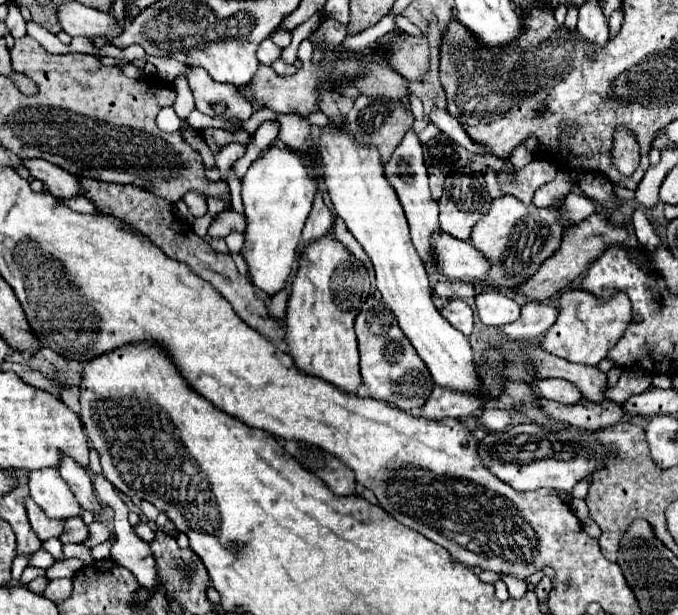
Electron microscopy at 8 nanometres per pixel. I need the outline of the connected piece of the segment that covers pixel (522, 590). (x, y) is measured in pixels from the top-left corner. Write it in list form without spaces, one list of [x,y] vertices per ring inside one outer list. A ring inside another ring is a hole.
[[[501,575],[501,579],[505,581],[507,589],[509,589],[509,595],[513,599],[521,599],[525,593],[527,593],[527,583],[525,581],[519,581],[519,579],[513,579],[509,575]]]

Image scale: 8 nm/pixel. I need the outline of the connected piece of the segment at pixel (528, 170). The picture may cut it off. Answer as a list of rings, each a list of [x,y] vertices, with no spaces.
[[[543,157],[533,159],[527,167],[523,169],[513,169],[511,165],[507,165],[505,171],[497,173],[499,185],[507,195],[513,195],[517,199],[521,199],[523,203],[531,203],[533,201],[533,193],[555,179],[555,165],[549,163]]]

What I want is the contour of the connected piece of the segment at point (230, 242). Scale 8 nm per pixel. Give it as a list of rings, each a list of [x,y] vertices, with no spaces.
[[[233,232],[224,240],[230,253],[240,253],[244,243],[244,234]]]

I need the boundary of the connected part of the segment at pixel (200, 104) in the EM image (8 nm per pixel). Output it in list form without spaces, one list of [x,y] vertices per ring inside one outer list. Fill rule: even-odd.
[[[189,67],[183,77],[187,79],[195,97],[195,105],[201,113],[221,117],[223,121],[229,119],[247,121],[251,117],[253,105],[245,103],[245,99],[237,95],[237,87],[213,81],[201,67]]]

